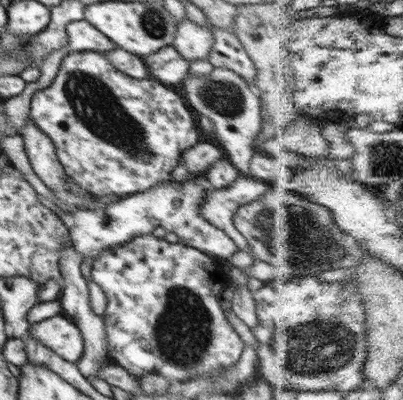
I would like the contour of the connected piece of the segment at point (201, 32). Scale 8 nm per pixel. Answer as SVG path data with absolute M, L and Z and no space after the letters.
M184 18L177 24L175 38L171 45L190 63L196 59L208 59L213 43L212 27L200 26Z

